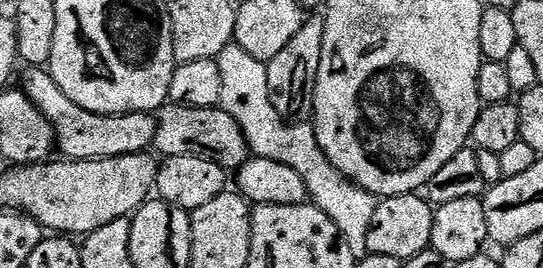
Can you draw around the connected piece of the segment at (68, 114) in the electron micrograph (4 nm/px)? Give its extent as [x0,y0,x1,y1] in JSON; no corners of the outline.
[22,67,156,161]

